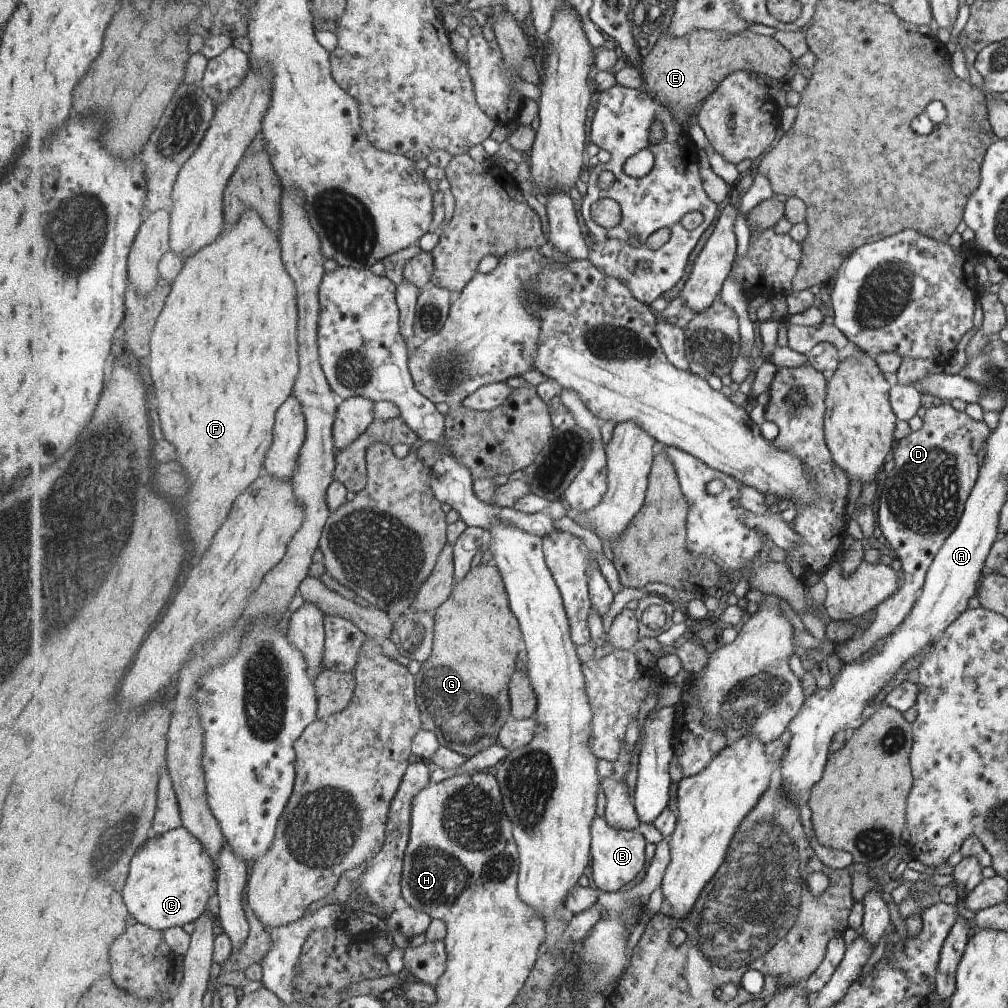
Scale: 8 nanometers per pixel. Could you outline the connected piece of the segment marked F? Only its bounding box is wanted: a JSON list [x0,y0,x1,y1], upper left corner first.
[151,208,300,554]

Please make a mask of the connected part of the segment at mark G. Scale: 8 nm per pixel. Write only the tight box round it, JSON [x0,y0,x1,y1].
[416,562,523,758]

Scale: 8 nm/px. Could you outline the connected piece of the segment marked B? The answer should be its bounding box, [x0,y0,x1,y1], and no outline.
[591,816,647,892]

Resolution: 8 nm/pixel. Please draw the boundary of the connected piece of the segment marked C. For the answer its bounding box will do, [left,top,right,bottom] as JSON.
[123,826,219,931]

